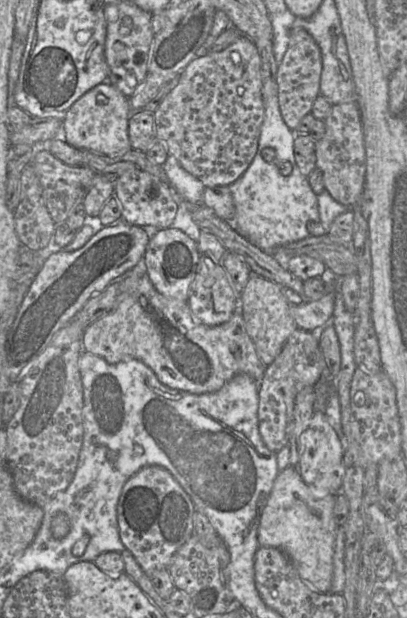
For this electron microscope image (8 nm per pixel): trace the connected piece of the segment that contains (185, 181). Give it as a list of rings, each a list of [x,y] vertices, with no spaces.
[[[168,155],[163,169],[172,188],[184,201],[190,204],[202,204],[206,187],[195,176],[187,172],[174,156]]]

